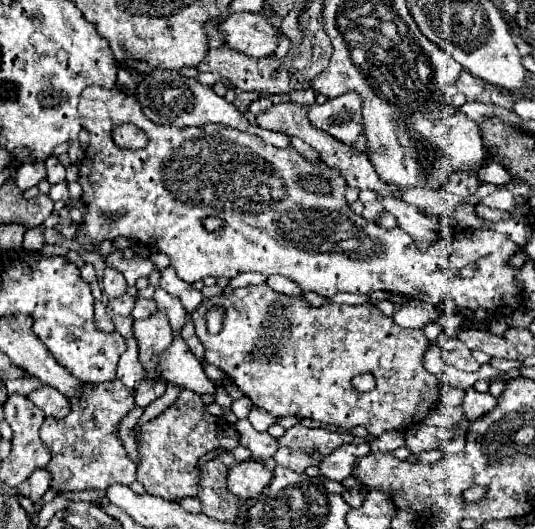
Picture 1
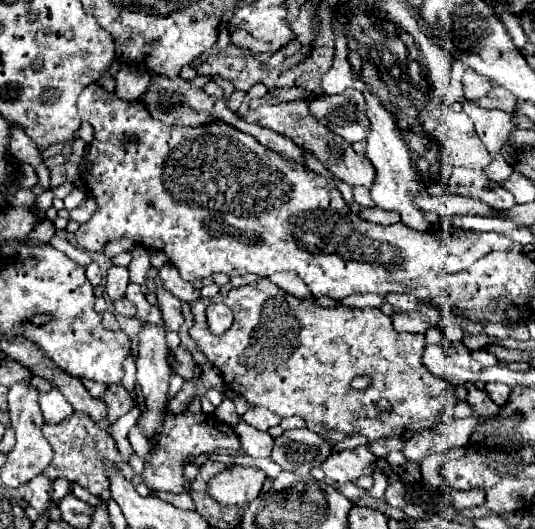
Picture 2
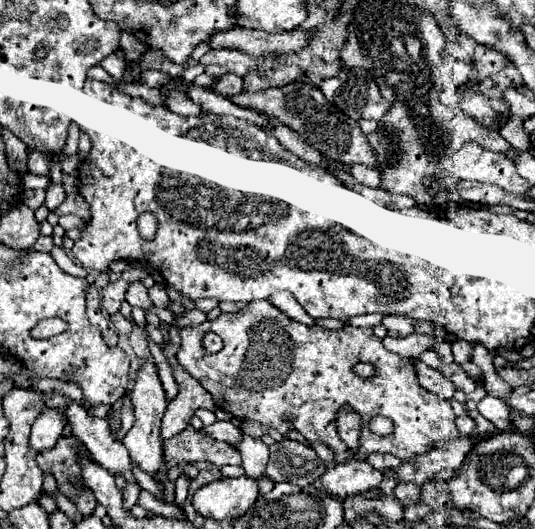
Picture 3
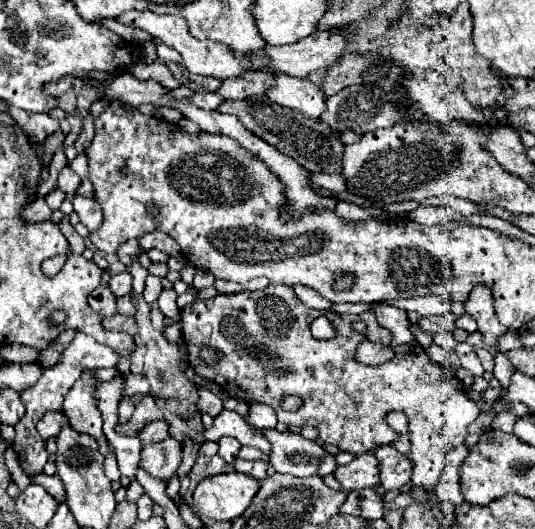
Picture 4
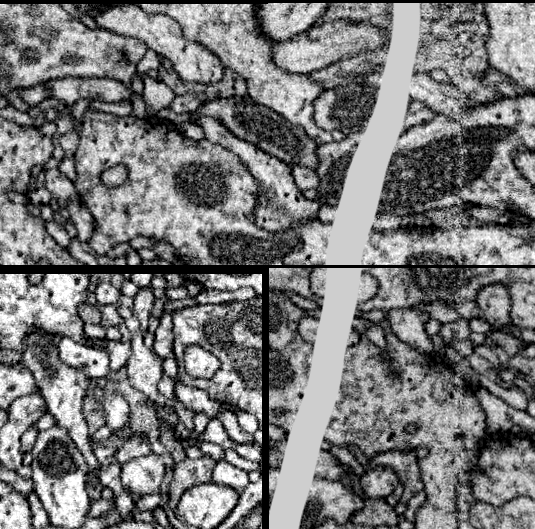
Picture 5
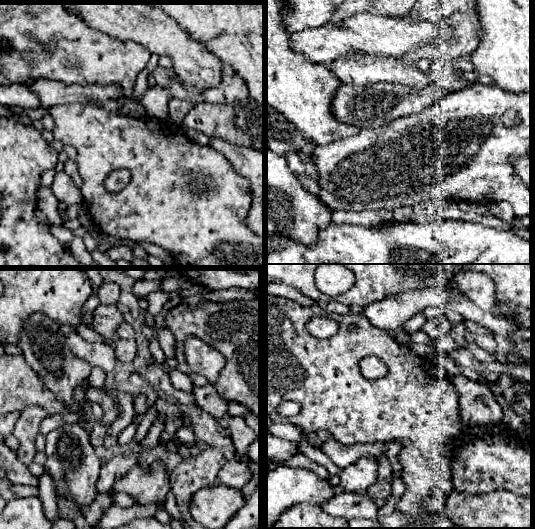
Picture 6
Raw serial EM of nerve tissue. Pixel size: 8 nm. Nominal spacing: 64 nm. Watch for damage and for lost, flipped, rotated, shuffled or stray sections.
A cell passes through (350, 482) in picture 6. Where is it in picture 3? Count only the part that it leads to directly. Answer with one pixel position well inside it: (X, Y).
(358, 476)

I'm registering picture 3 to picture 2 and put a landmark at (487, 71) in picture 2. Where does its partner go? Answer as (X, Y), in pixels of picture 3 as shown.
(494, 52)

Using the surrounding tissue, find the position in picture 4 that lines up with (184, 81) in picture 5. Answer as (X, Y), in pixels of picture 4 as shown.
(193, 79)

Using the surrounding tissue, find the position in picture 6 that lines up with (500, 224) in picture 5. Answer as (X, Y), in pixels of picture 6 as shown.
(480, 216)

